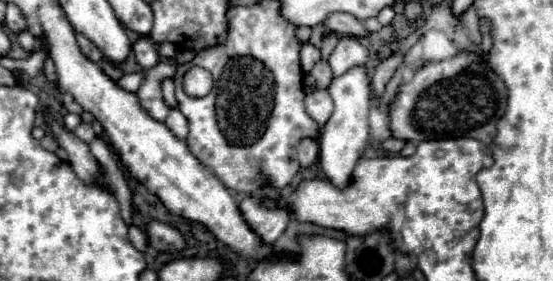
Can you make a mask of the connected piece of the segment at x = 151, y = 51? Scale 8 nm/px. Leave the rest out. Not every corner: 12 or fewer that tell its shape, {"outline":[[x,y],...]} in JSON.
{"outline":[[139,38],[133,44],[137,62],[149,70],[159,64],[153,42]]}

